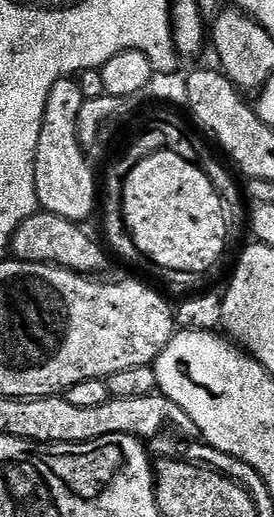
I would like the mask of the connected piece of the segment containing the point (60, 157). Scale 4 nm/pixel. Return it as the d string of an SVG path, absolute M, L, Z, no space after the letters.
M74 79L58 81L48 95L40 127L40 143L36 147L34 178L38 204L45 212L55 213L69 221L86 223L93 213L95 216L100 185L99 182L98 185L94 182L94 169L90 166L91 158L82 149L80 139L76 135L76 119L80 115L80 107L84 100L84 92L82 93L81 87L76 82Z

